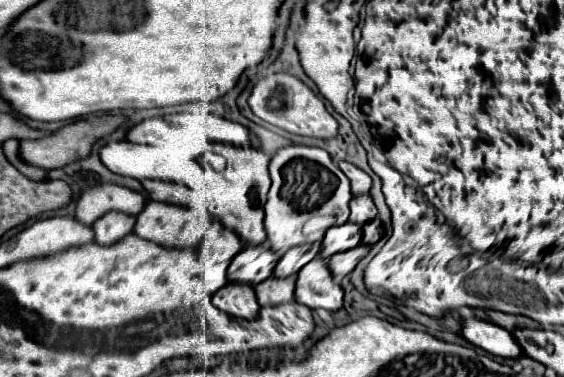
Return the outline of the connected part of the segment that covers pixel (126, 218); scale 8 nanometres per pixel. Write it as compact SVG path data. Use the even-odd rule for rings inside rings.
M107 212L103 214L103 218L97 218L97 222L93 222L93 232L95 232L95 242L103 244L103 246L111 246L117 240L121 240L123 236L127 236L129 232L133 232L135 226L135 218L123 212Z

